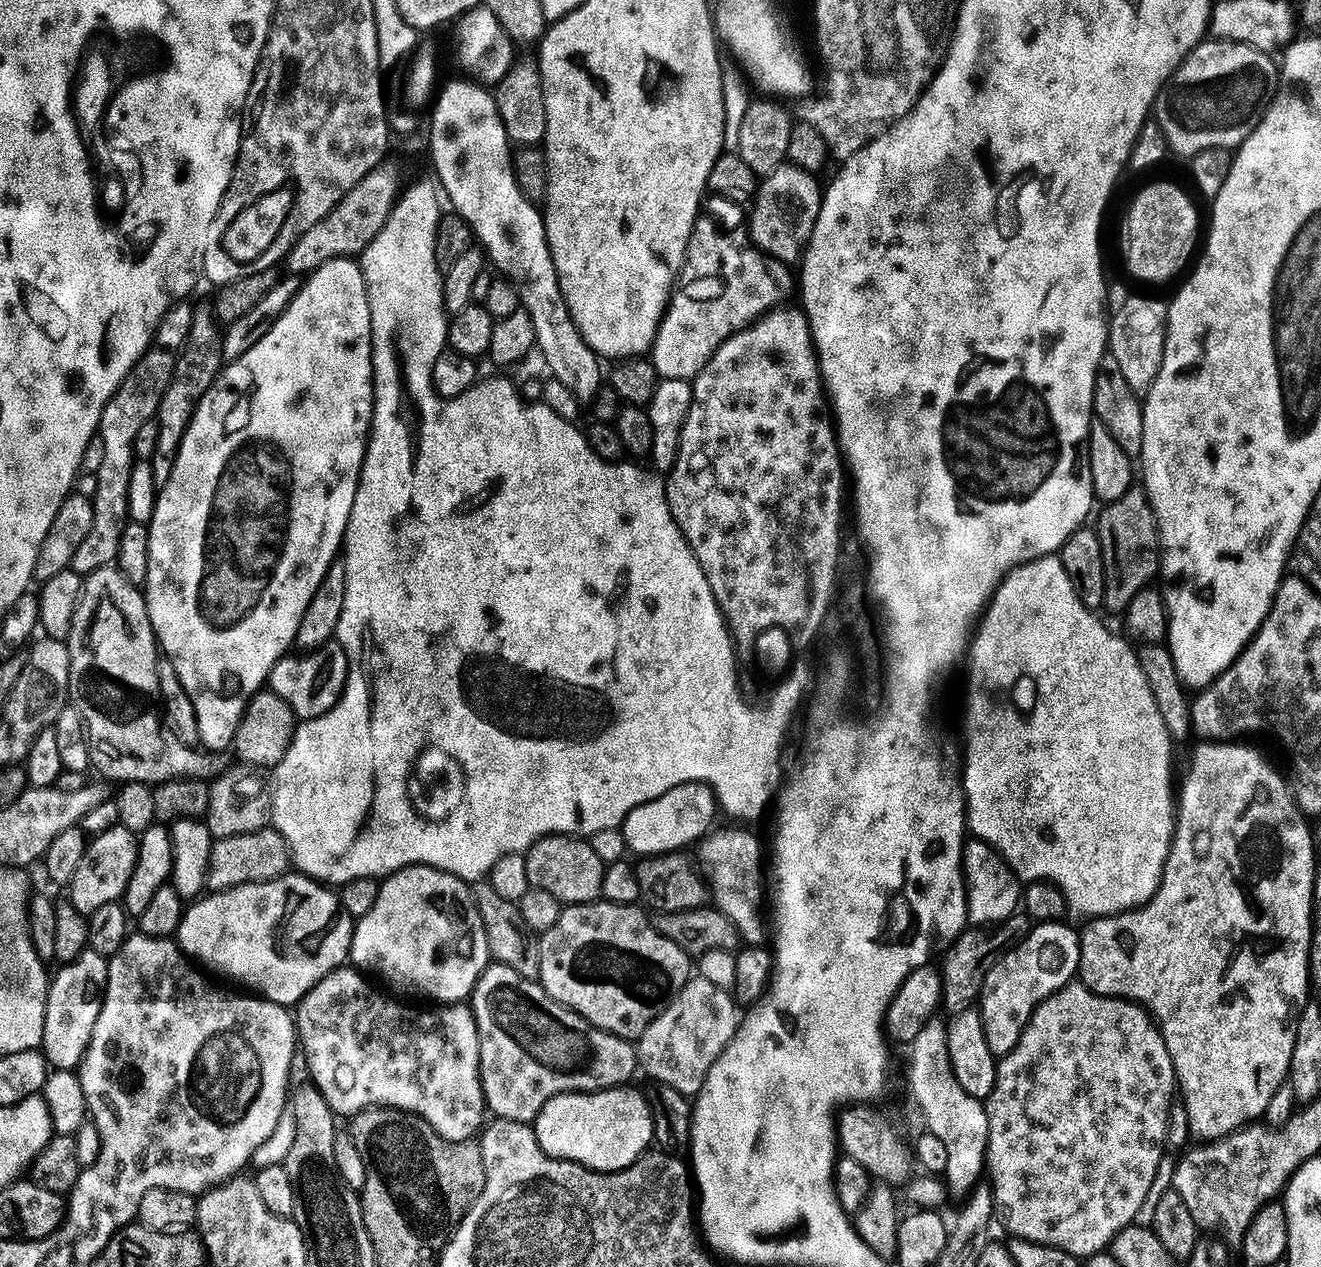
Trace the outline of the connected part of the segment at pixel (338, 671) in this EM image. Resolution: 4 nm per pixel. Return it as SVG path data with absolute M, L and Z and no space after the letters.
M333 642L327 648L307 654L289 654L280 660L272 672L270 690L294 710L297 721L307 722L317 720L332 712L345 699L344 691L350 688L350 656L347 651L339 648L339 643Z

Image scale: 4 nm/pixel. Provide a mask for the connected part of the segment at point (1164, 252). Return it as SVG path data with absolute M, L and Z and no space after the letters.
M1164 180L1146 185L1128 212L1129 274L1144 284L1164 284L1174 279L1188 263L1193 263L1192 251L1199 236L1201 239L1200 212L1178 185Z

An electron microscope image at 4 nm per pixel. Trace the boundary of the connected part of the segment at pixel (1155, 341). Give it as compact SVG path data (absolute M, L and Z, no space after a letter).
M1136 296L1128 300L1116 316L1111 317L1108 333L1108 347L1114 362L1126 377L1126 386L1135 396L1144 398L1154 386L1158 374L1162 370L1162 358L1166 350L1168 337L1168 304L1160 300L1147 300L1144 296Z

